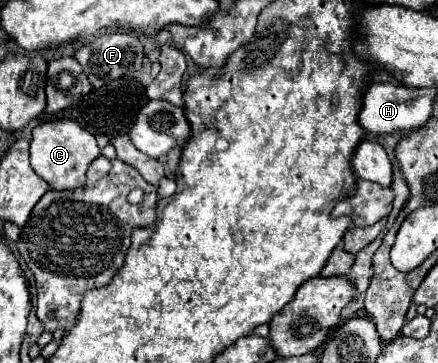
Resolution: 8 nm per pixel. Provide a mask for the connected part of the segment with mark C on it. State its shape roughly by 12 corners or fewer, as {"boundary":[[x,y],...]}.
{"boundary":[[71,119],[37,125],[31,167],[51,189],[85,185],[95,137]]}

